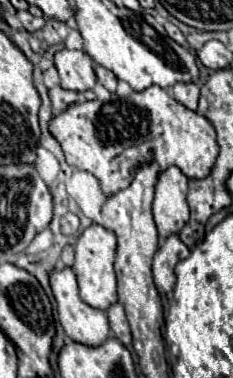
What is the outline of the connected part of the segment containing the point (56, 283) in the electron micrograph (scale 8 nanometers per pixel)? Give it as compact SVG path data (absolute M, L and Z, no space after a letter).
M65 266L63 270L51 270L49 284L57 302L59 322L65 334L75 342L99 346L111 332L107 312L91 308L79 298L73 268Z

